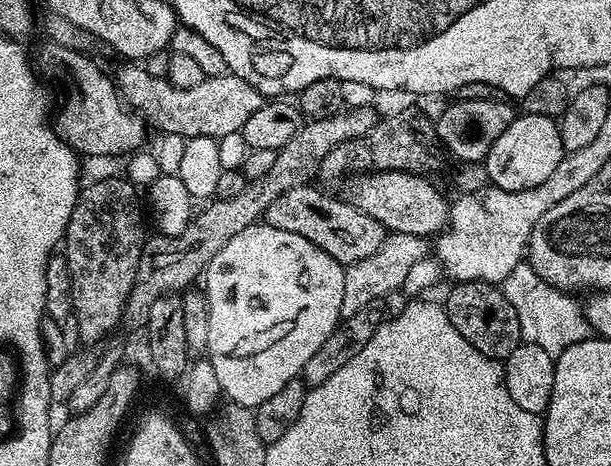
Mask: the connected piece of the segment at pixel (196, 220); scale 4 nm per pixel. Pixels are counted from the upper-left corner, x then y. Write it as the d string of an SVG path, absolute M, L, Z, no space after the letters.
M372 105L354 107L353 109L345 107L333 117L318 119L317 121L305 120L300 129L294 132L294 135L287 140L285 145L276 150L276 158L270 167L270 171L266 171L266 175L261 175L259 179L248 181L241 193L224 195L218 199L221 201L213 200L211 203L205 204L205 209L201 213L199 210L193 216L189 225L180 235L174 235L173 237L149 236L145 240L144 250L140 256L134 285L128 295L128 301L124 304L123 324L128 324L130 328L138 329L138 331L143 330L148 317L148 309L155 300L168 294L175 294L177 291L187 290L191 286L188 284L199 273L201 276L207 270L208 264L216 259L218 253L230 243L230 239L234 239L234 235L238 235L238 231L246 231L246 227L257 224L263 218L266 207L270 207L270 203L274 203L274 199L278 199L278 195L283 195L285 191L291 191L294 187L302 187L309 184L313 180L312 176L319 171L320 164L331 155L332 149L338 148L339 145L345 144L344 146L347 146L349 143L358 140L358 138L367 135L376 126L378 120L378 113L375 113L374 110L375 108Z

